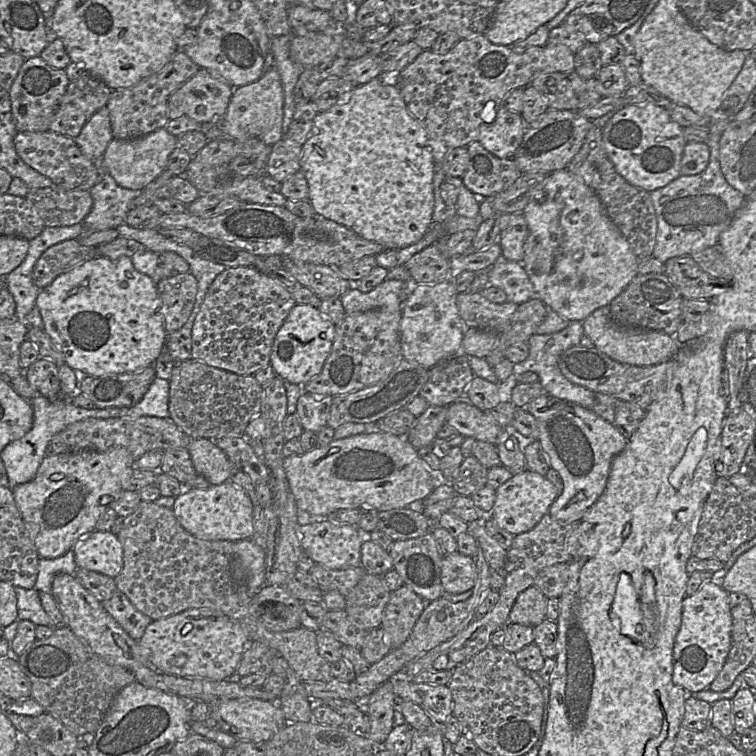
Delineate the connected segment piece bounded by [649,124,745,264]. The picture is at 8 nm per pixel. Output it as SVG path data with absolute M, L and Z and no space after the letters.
M711 124L707 139L710 158L705 170L696 175L680 175L666 186L649 192L657 218L656 244L652 257L664 264L670 258L690 256L707 247L717 245L720 235L730 226L735 215L745 203L745 197L726 181L721 171L719 161L720 138L721 135L714 132L714 124Z

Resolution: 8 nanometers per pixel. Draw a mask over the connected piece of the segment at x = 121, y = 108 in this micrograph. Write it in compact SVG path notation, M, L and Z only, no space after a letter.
M178 51L157 73L142 79L137 84L112 90L106 107L109 110L114 139L135 139L165 128L168 121L170 95L194 76L200 69L183 51Z

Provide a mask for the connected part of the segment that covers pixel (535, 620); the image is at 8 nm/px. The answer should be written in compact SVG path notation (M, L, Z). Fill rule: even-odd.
M536 586L528 587L518 595L508 616L508 623L538 626L546 619L548 599Z

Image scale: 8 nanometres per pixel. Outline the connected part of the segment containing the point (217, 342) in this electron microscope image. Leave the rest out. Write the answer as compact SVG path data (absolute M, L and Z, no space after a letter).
M252 266L226 268L209 286L195 318L192 328L191 358L239 375L253 375L270 365L276 334L295 305L294 297L279 279Z

